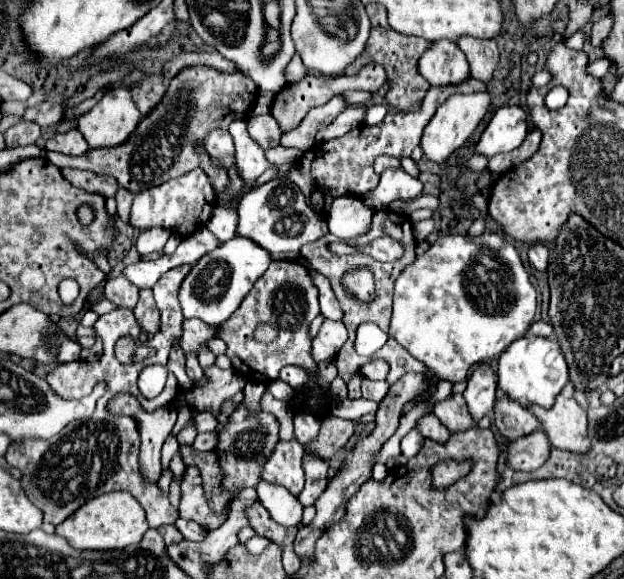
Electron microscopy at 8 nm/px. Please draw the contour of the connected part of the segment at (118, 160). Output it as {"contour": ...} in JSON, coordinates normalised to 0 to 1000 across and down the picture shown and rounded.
{"contour":[[[303,116],[274,136],[261,174],[223,212],[216,233],[204,247],[178,257],[146,257],[130,271],[104,271],[85,261],[72,261],[72,271],[95,292],[120,288],[184,306],[191,323],[220,333],[319,288],[319,268],[309,247],[325,244],[338,223],[364,223],[373,206],[396,202],[409,168],[412,154],[405,150],[405,140],[383,126],[354,126],[338,116]]]}

